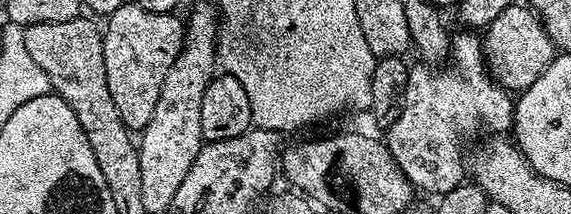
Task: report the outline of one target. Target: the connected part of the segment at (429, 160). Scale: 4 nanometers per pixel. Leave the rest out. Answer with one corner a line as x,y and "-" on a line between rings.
460,30
460,33
455,33
452,36
452,52
454,53
454,60
460,63
460,72
440,72
444,70
437,70
432,66
420,66
424,68
416,68
416,66
409,67
408,70
408,85
404,91
404,101
402,102
402,110
398,114
398,118
391,124
386,130
386,143
390,154
398,162
398,166
402,170
402,174
412,183
413,189
419,190
420,188
424,192
436,192
435,194
443,194
460,187
466,180
466,152
464,156
464,132
476,132
480,128
480,123
485,120
493,129
491,130
496,134
504,134
511,129
512,126
512,113
514,111
514,100
510,95
507,88
496,83
492,79
490,73
488,73
488,65
484,63
484,45
481,37
472,30

